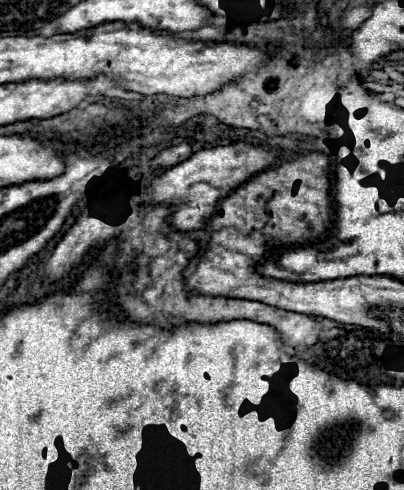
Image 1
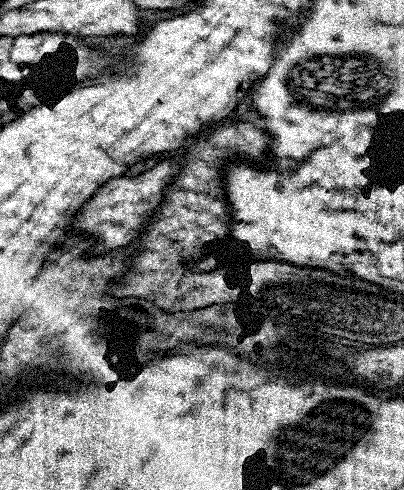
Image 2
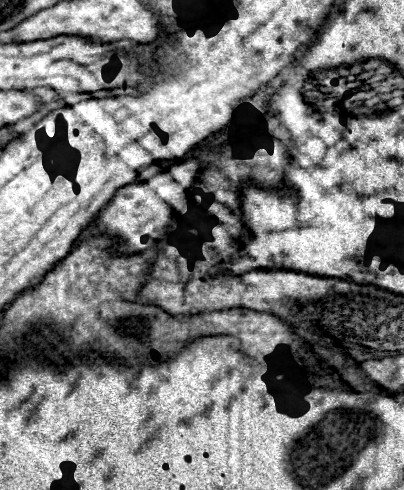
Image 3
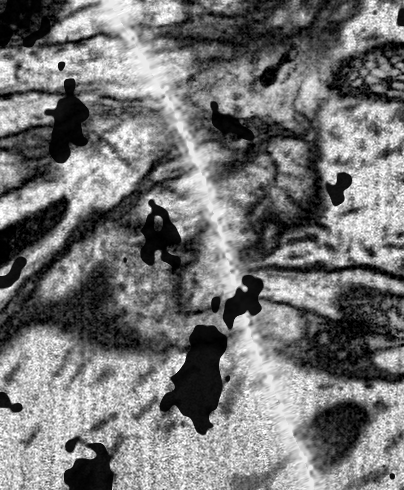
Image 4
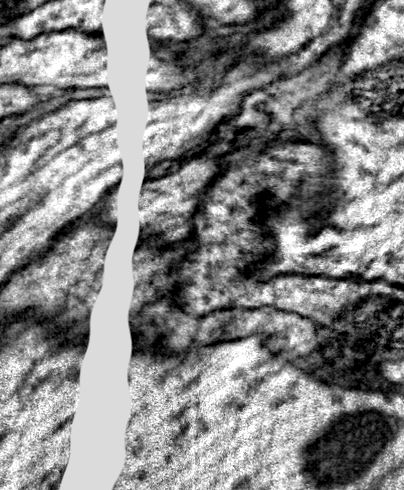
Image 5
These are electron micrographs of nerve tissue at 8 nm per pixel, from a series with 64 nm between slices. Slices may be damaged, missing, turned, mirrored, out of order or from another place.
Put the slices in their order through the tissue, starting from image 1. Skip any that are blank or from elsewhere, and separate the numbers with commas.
1, 4, 5, 3, 2

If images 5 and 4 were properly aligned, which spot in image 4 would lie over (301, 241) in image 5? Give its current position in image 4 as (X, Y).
(277, 231)

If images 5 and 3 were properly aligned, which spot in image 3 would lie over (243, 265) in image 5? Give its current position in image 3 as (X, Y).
(224, 263)

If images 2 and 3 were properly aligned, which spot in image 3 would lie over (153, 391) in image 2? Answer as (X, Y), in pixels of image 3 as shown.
(161, 398)

